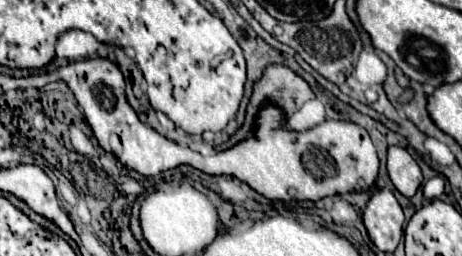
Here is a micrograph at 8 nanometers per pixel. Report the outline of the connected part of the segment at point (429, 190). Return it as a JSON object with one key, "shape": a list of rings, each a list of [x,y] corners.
{"shape":[[[440,175],[432,177],[430,181],[426,181],[424,185],[424,199],[436,199],[444,193],[444,179]]]}

